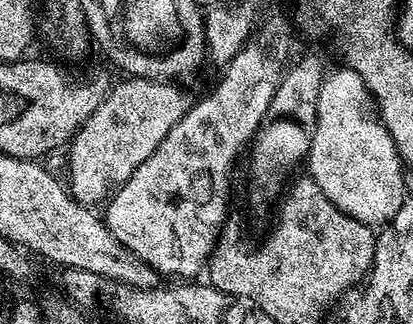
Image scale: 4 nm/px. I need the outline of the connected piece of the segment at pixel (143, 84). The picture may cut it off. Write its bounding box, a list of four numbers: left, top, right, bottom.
[66,78,193,206]

